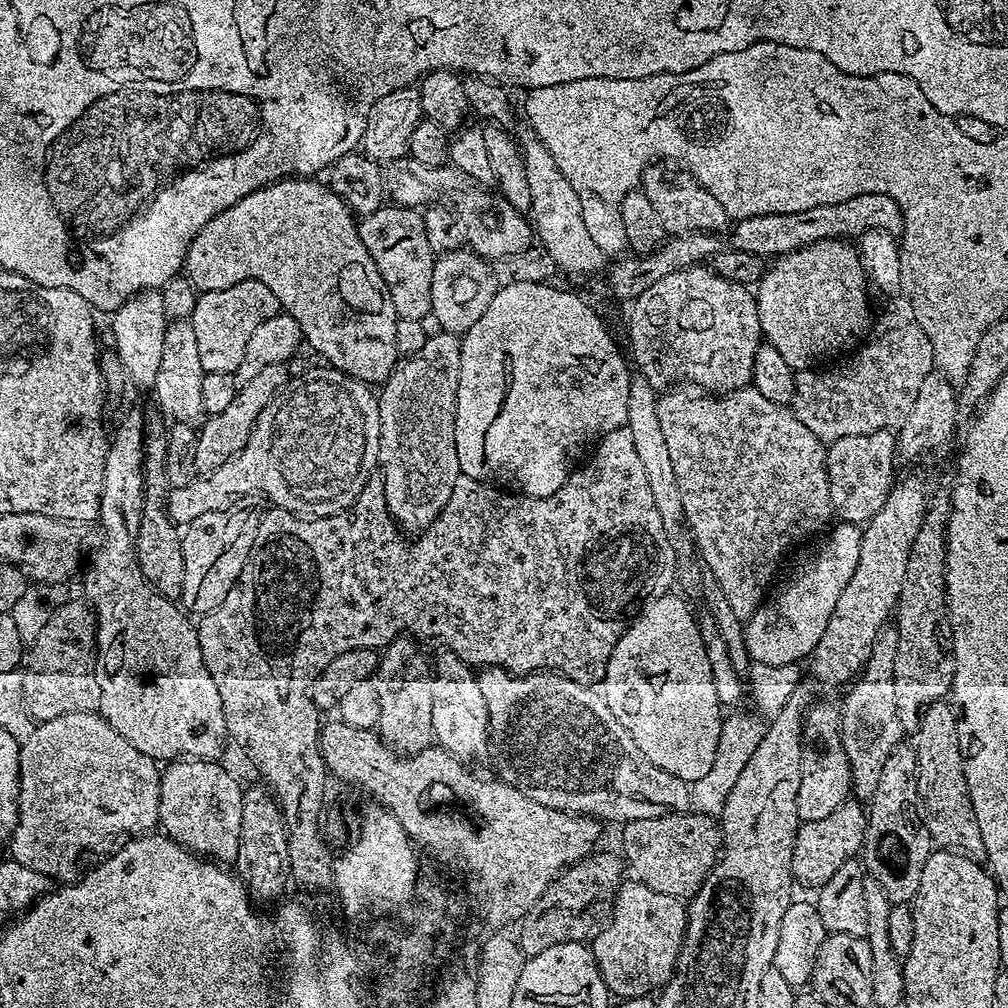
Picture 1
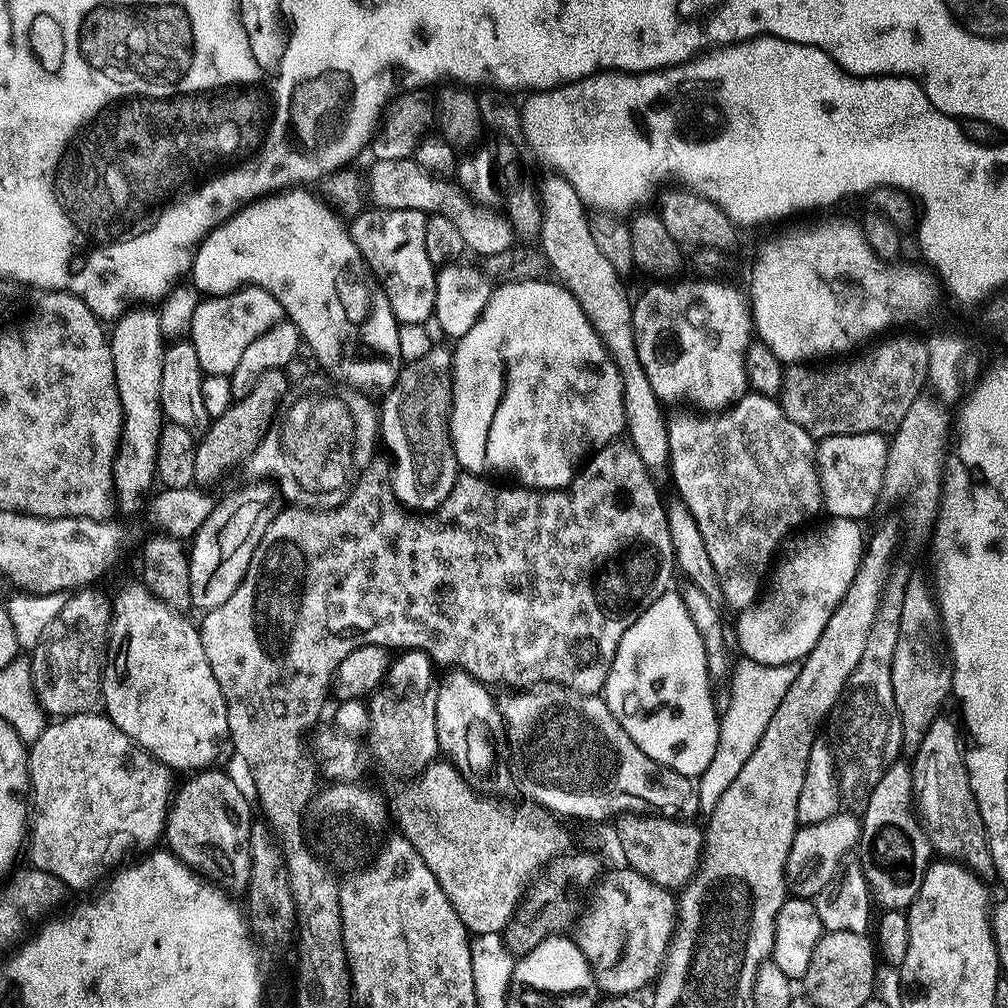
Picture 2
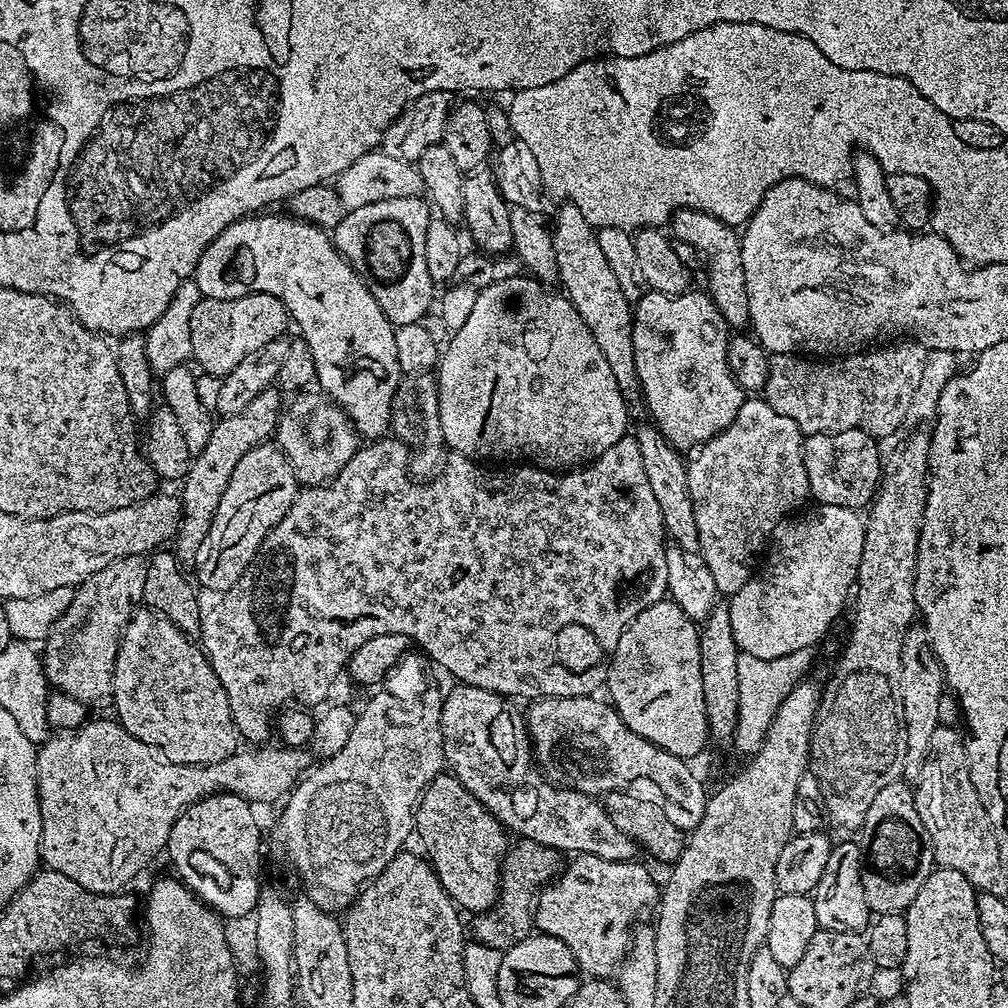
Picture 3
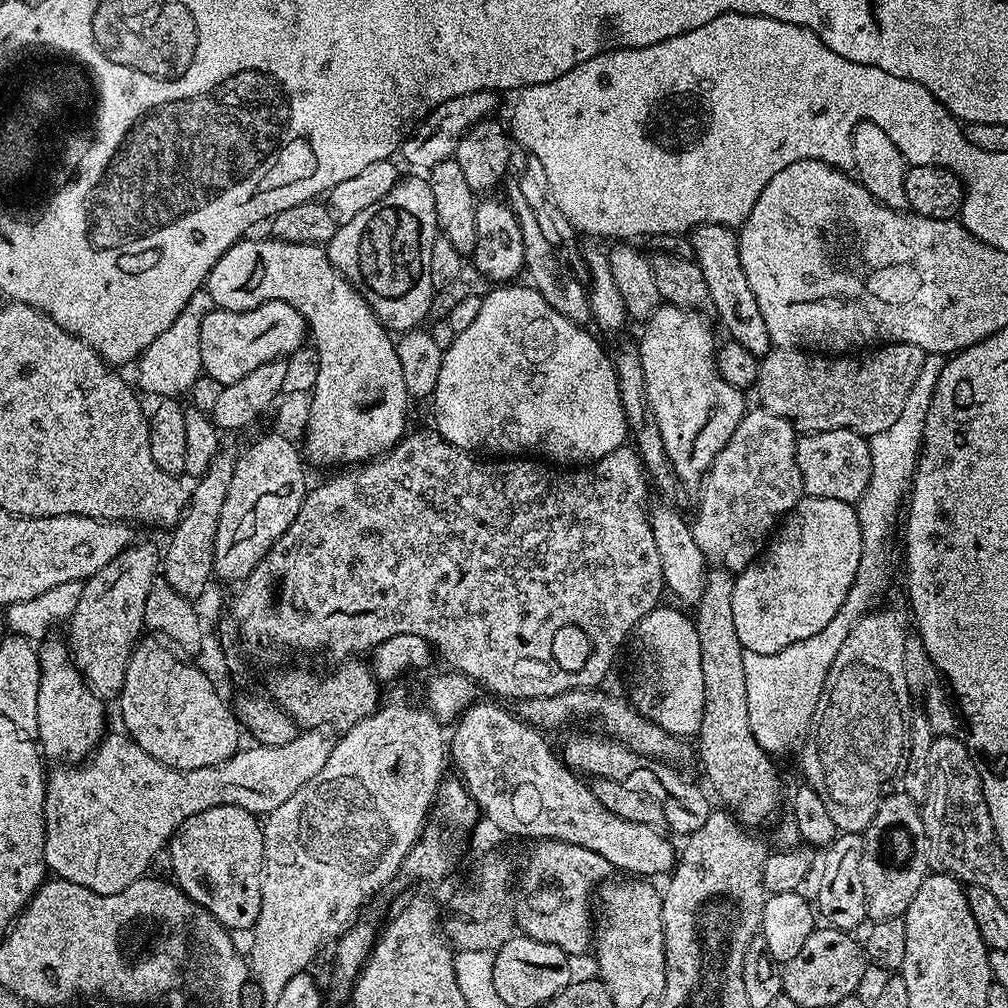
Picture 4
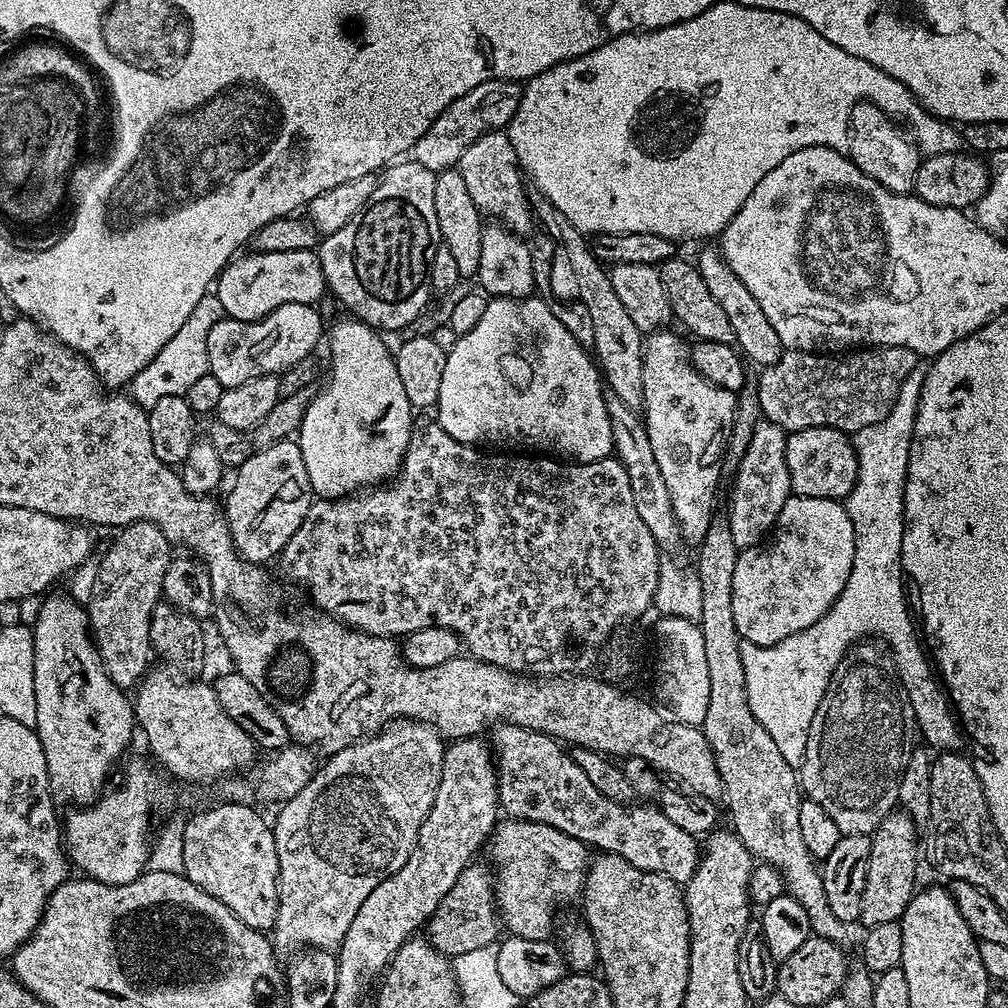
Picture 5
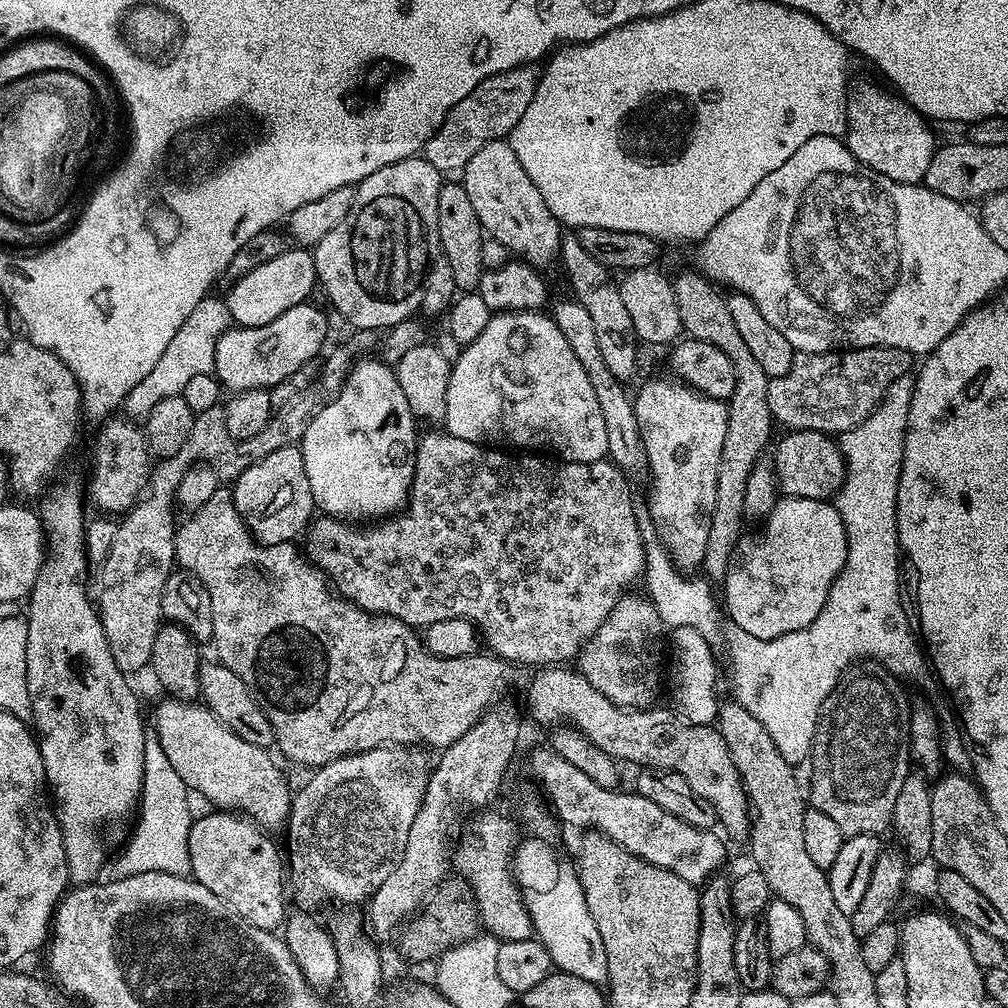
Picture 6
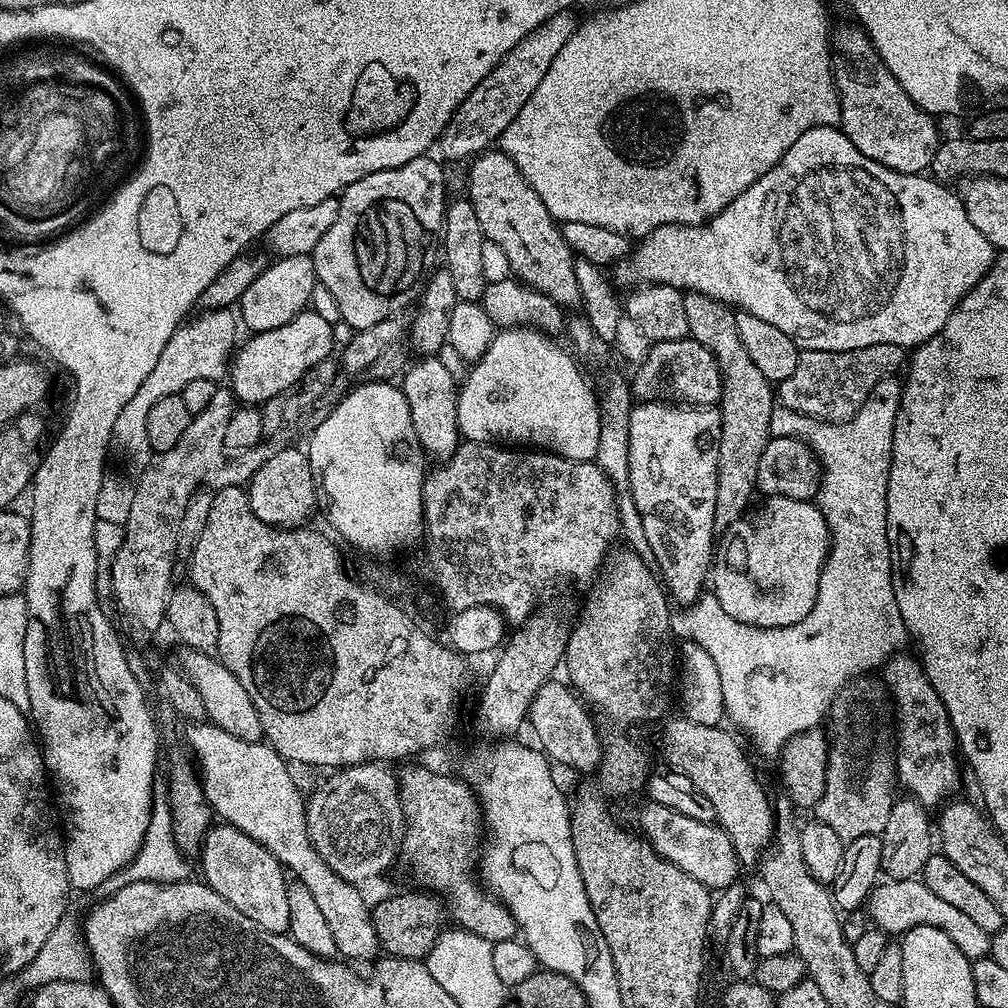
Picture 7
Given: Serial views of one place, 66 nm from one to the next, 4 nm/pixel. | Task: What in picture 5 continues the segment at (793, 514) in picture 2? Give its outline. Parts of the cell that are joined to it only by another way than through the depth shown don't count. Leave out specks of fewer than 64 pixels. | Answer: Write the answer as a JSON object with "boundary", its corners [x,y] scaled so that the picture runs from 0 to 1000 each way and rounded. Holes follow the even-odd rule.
{"boundary":[[[755,419],[750,422],[748,431],[744,435],[744,442],[740,442],[740,450],[729,461],[728,468],[730,473],[726,476],[726,489],[722,492],[722,513],[720,519],[724,526],[724,534],[728,534],[731,545],[747,544],[748,541],[755,539],[770,523],[770,515],[780,502],[783,492],[787,491],[784,482],[784,466],[780,466],[780,438],[782,430],[771,421]]]}

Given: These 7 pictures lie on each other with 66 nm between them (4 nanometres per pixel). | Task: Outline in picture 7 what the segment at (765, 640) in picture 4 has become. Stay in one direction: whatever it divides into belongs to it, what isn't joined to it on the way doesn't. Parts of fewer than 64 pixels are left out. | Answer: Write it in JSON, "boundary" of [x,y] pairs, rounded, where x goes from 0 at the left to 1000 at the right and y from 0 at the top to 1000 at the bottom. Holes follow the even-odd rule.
{"boundary":[[[763,492],[757,498],[755,504],[747,503],[713,533],[708,544],[704,587],[712,593],[712,601],[716,601],[724,613],[732,613],[732,617],[753,623],[788,621],[788,617],[796,617],[796,613],[808,605],[808,593],[812,591],[812,577],[825,531],[821,528],[819,514],[807,497]]]}

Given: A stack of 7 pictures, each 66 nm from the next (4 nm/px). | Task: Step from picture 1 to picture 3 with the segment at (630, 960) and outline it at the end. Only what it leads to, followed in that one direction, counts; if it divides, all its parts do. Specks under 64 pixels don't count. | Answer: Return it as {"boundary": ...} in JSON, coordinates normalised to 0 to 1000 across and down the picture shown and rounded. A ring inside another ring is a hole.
{"boundary":[[[571,847],[571,855],[562,869],[552,869],[535,886],[530,898],[530,917],[541,929],[554,931],[567,943],[571,959],[583,970],[607,970],[614,965],[615,957],[623,950],[623,941],[627,939],[627,926],[631,912],[638,905],[652,900],[656,882],[647,874],[647,869],[635,858],[625,853],[598,853],[592,849]]]}

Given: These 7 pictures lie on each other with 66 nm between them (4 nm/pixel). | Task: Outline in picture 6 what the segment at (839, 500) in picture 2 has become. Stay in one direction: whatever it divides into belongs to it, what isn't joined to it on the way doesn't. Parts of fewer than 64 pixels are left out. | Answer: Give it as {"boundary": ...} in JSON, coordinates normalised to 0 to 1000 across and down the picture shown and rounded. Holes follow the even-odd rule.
{"boundary":[[[791,425],[779,428],[779,430],[774,438],[772,438],[773,436],[769,438],[770,445],[767,446],[766,453],[764,453],[766,467],[770,469],[771,485],[778,492],[791,492],[805,496],[821,496],[828,493],[837,477],[837,451],[833,448],[832,439],[819,429]]]}

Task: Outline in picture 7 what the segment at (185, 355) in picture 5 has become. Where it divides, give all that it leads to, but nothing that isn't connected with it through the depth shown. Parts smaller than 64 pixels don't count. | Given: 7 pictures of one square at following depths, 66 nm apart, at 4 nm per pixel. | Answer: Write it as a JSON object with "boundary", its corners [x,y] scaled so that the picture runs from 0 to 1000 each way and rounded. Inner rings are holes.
{"boundary":[[[221,306],[211,310],[199,309],[197,313],[191,313],[186,319],[181,320],[169,335],[169,339],[165,339],[165,343],[161,343],[161,351],[157,351],[157,359],[154,360],[153,367],[149,367],[149,371],[145,371],[141,383],[137,383],[133,395],[129,395],[129,399],[125,399],[125,403],[121,403],[121,411],[117,411],[117,419],[113,419],[111,435],[114,443],[119,443],[127,451],[127,456],[131,460],[142,462],[152,451],[153,445],[149,442],[145,431],[145,415],[149,411],[149,407],[153,405],[153,399],[166,393],[179,392],[180,387],[187,380],[193,379],[196,375],[221,378],[221,373],[223,376],[224,370],[227,368],[228,363],[224,354],[229,352],[232,342],[235,340],[235,311],[230,306]]]}

